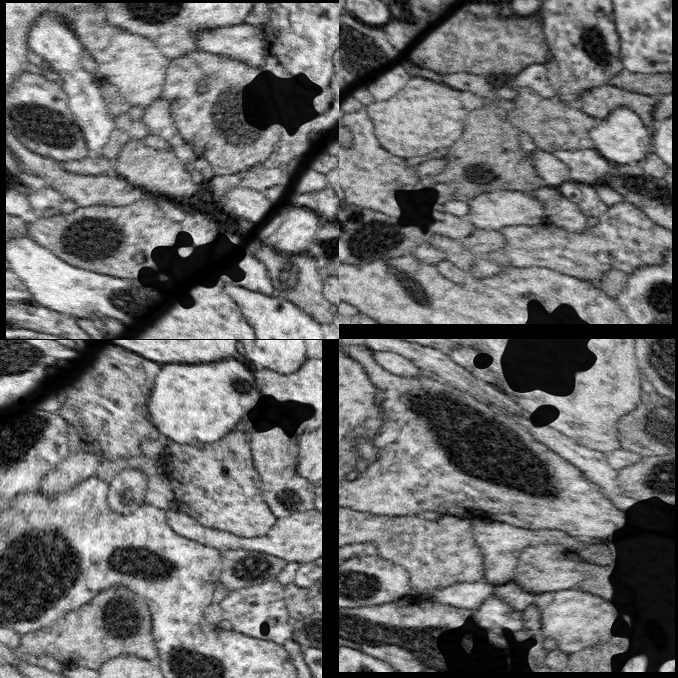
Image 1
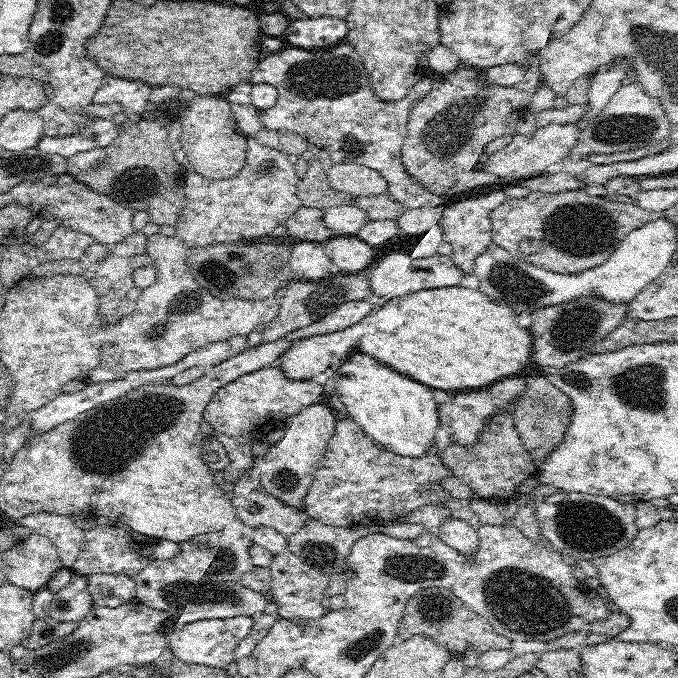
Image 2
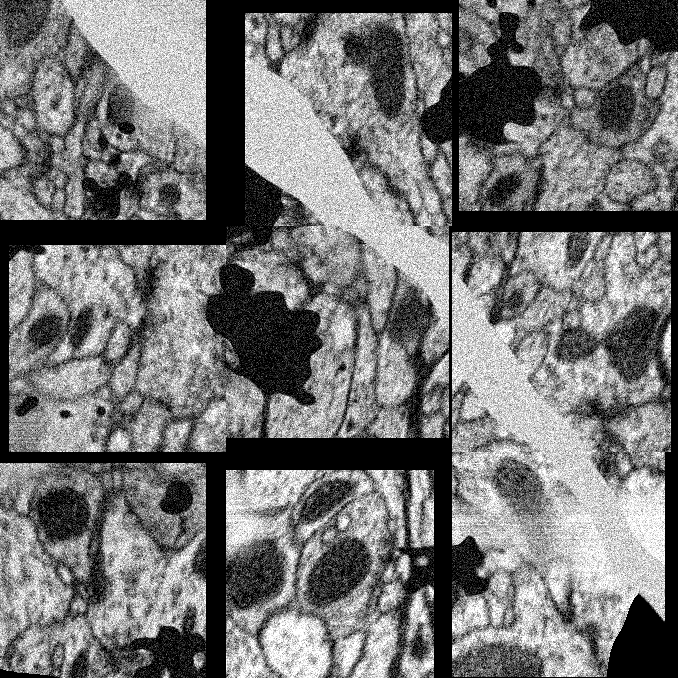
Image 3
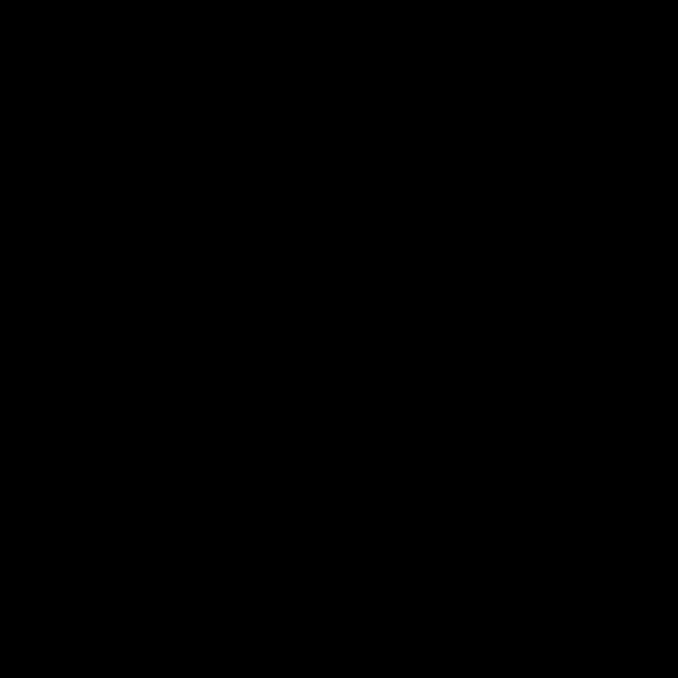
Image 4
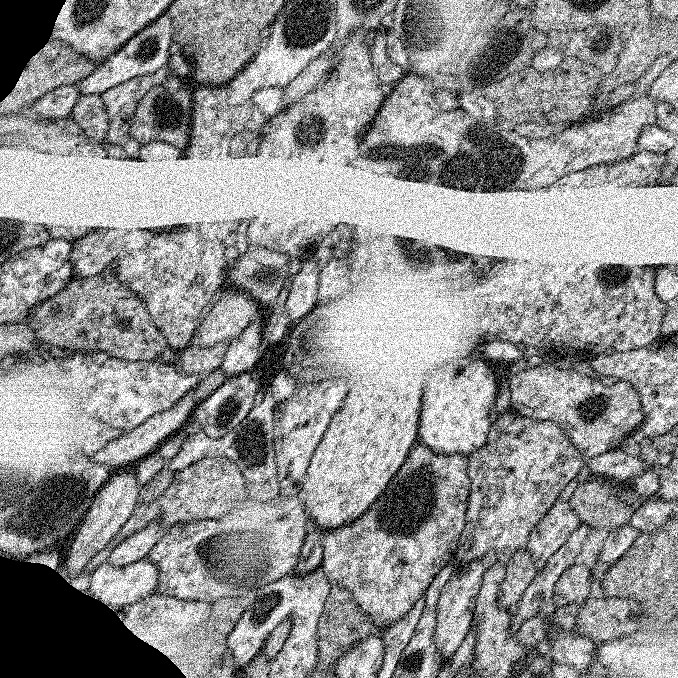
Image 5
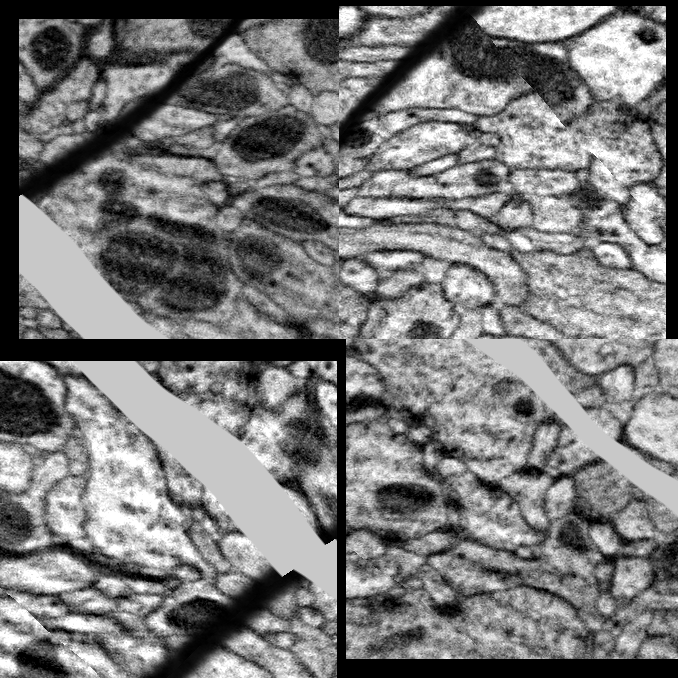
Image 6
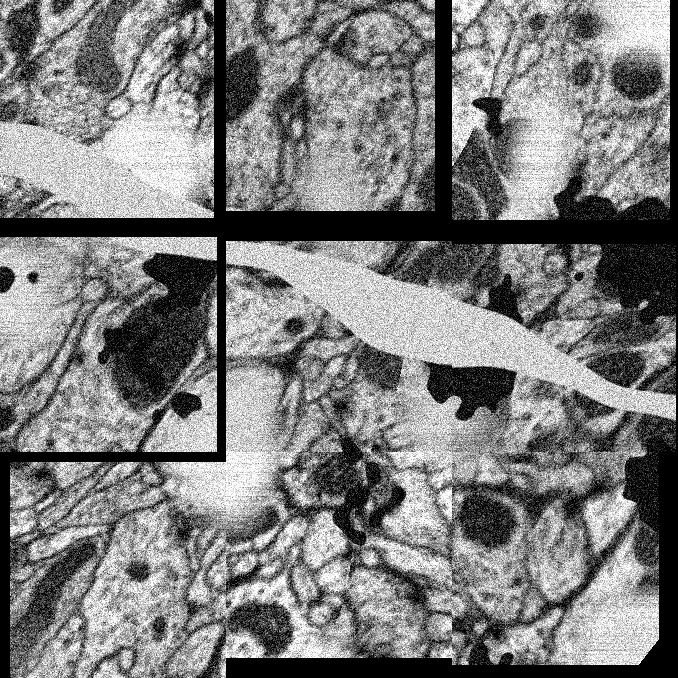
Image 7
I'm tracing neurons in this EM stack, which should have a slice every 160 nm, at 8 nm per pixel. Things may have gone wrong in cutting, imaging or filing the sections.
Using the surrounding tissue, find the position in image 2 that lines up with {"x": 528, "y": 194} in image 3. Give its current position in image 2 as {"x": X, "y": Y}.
{"x": 241, "y": 242}

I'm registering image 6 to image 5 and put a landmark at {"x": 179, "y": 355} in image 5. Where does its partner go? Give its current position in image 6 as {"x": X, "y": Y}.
{"x": 202, "y": 539}

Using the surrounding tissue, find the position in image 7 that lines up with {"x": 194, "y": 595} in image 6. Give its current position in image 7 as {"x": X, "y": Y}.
{"x": 261, "y": 541}

